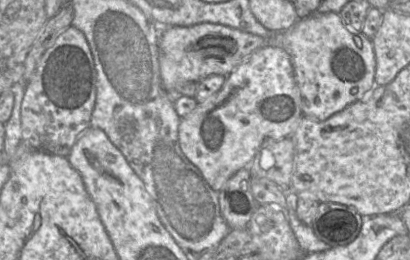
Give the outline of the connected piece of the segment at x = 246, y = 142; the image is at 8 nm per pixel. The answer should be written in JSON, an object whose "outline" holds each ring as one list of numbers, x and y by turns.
{"outline":[[267,45,252,52,226,77,216,94,181,118,179,145,207,184,219,192,238,170,249,168,265,139,291,137,302,116,291,58,283,48]]}

